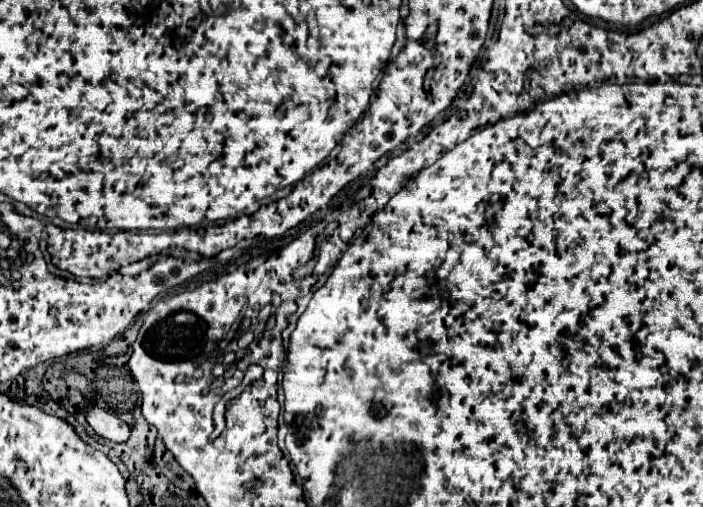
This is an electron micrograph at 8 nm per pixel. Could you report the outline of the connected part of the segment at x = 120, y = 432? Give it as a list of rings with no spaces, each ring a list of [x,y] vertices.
[[[97,405],[87,413],[87,423],[97,435],[115,443],[125,443],[131,437],[131,429],[127,423],[123,423],[115,413],[105,411]]]

